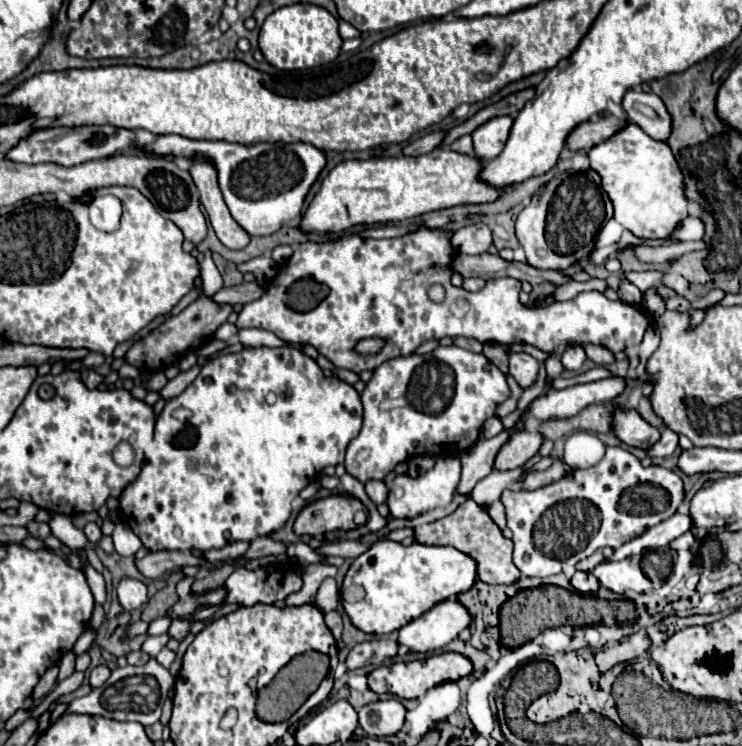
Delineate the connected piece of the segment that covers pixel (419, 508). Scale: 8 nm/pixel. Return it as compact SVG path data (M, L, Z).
M442 456L436 460L434 468L428 472L410 478L408 474L398 474L390 484L388 484L388 510L392 518L414 518L418 514L424 514L434 508L448 506L450 500L454 498L454 490L460 480L460 458L458 456Z

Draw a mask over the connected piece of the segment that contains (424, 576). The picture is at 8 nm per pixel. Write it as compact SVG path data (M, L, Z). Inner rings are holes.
M376 540L350 564L342 584L342 606L358 630L382 636L400 630L434 604L470 590L474 582L474 560L456 548L422 546L416 542L404 546L394 540Z

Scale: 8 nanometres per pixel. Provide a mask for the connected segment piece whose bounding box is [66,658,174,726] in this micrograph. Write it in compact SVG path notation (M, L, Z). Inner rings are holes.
M150 658L144 666L124 666L116 668L108 682L100 688L94 688L88 696L76 698L70 702L66 712L78 712L78 714L90 714L90 716L104 716L114 720L134 720L142 726L152 726L160 720L162 706L166 702L166 692L172 686L174 678L170 672L156 662L156 658Z

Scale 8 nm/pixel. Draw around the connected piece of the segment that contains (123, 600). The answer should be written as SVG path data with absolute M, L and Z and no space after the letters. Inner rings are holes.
M124 578L118 584L118 600L126 610L136 610L142 604L148 602L148 594L146 594L146 584L142 580L134 580L134 578Z

